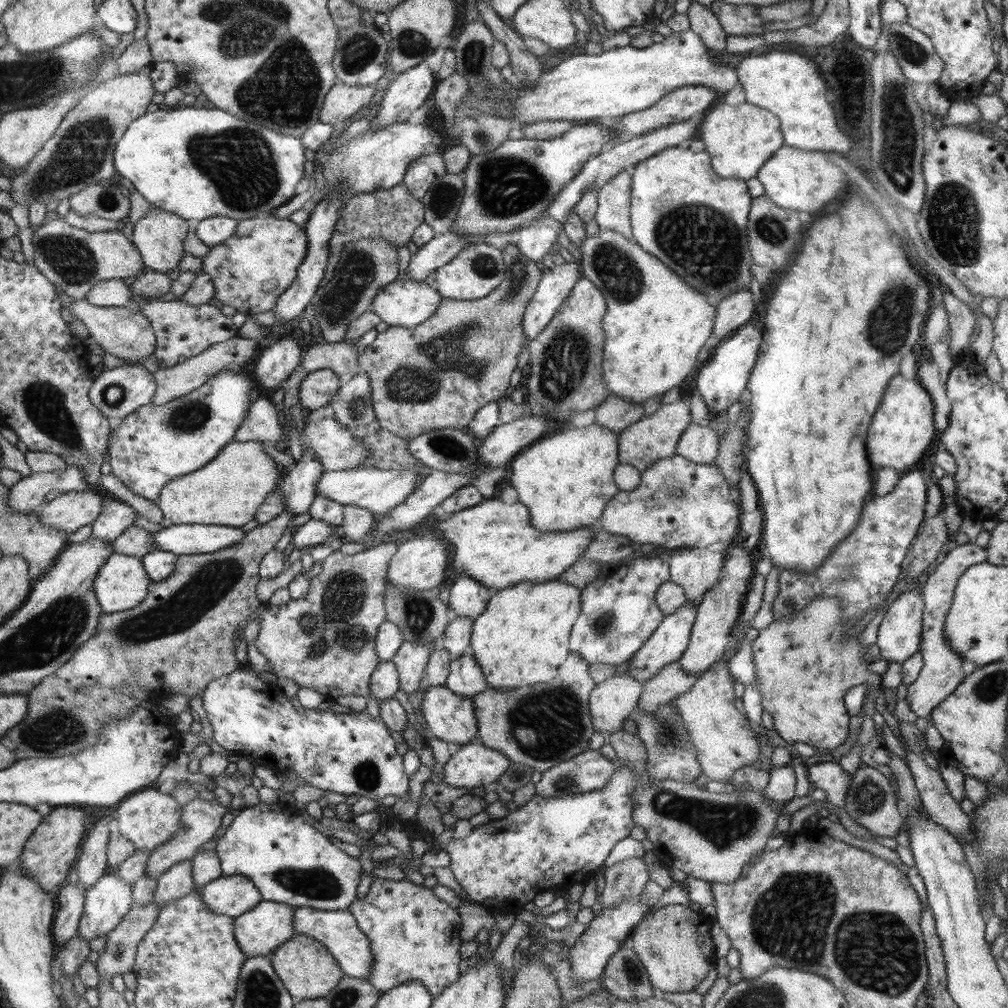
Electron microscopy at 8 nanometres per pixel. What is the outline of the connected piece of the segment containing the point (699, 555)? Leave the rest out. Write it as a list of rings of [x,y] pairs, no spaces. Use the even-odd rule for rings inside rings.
[[[678,548],[670,551],[670,581],[680,585],[687,602],[700,604],[704,595],[719,581],[725,557],[721,549]]]

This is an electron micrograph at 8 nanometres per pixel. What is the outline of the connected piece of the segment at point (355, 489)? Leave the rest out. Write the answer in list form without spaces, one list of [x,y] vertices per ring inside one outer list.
[[[358,466],[350,470],[325,471],[317,480],[316,492],[338,504],[355,504],[372,513],[387,514],[405,501],[413,492],[419,472],[411,470],[386,470]]]

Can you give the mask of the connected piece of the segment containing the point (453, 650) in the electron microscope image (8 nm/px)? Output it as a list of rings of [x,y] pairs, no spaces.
[[[457,616],[444,629],[444,635],[442,635],[442,640],[440,640],[440,647],[450,653],[451,662],[460,656],[468,654],[473,622],[472,619]]]

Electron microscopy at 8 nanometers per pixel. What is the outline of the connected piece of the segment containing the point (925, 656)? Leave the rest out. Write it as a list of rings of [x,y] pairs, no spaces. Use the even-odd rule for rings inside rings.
[[[975,542],[961,544],[960,546],[952,545],[946,553],[944,561],[934,568],[934,573],[930,574],[921,588],[924,606],[922,641],[920,642],[919,652],[922,654],[923,666],[917,680],[908,686],[908,695],[905,698],[916,716],[920,718],[931,714],[932,709],[940,705],[940,702],[943,702],[944,699],[950,697],[950,694],[965,680],[966,675],[962,669],[965,660],[958,657],[958,653],[952,651],[948,637],[944,635],[944,623],[946,623],[948,609],[952,604],[953,594],[960,575],[964,574],[969,566],[986,562],[986,559],[986,549],[976,545]]]

